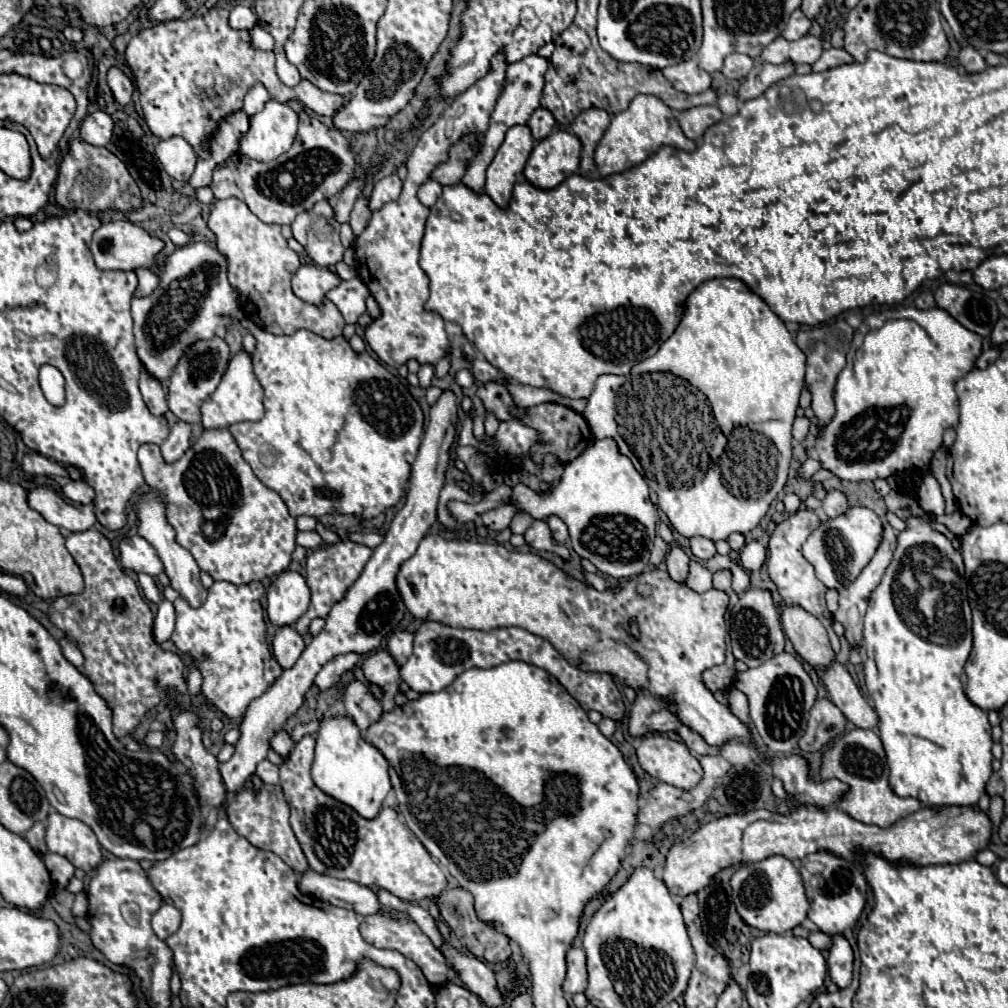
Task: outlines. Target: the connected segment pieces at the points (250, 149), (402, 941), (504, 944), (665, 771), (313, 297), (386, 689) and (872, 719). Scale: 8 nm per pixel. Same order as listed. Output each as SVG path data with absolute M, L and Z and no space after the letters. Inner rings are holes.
M270 99L260 113L250 117L250 129L242 135L238 153L256 161L272 161L290 149L296 129L296 111L286 103Z
M384 909L384 915L368 915L368 917L364 917L364 923L360 925L360 933L370 945L376 945L378 949L396 949L404 957L410 957L422 969L426 981L432 987L440 987L448 981L450 969L444 961L444 955L432 945L432 941L420 931L420 927L406 913Z
M454 887L454 889L446 889L442 895L438 895L438 909L442 919L448 923L448 927L456 933L458 941L478 959L482 961L490 961L490 963L502 963L506 959L510 959L512 951L510 951L510 943L508 937L498 933L490 923L482 923L476 917L474 911L474 897L462 889L462 887Z
M650 733L642 737L636 749L640 767L658 781L670 783L680 789L692 789L702 777L700 761L690 755L688 747L662 735Z
M302 265L296 275L292 277L292 291L296 297L300 297L306 303L318 305L326 291L334 289L341 279L336 271L328 267L316 267L316 265Z
M376 651L376 653L368 655L362 663L362 671L364 671L366 681L380 687L380 691L382 691L382 709L384 711L396 709L394 697L400 691L402 679L400 679L400 671L398 671L392 655L388 651Z
M834 661L830 669L822 673L822 681L828 689L828 697L846 715L850 723L854 723L860 729L874 729L878 725L876 711L860 695L856 683L852 681L850 673L842 663Z

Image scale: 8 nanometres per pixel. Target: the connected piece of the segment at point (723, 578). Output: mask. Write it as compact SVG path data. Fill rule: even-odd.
M718 571L714 575L714 587L720 589L720 591L724 591L724 593L728 593L728 597L730 597L728 609L732 609L736 605L736 601L738 601L738 595L732 589L732 573L730 571Z

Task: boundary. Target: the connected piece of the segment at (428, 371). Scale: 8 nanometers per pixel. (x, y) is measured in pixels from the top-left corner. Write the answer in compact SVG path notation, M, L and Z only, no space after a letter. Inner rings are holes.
M422 365L420 371L418 371L418 381L420 381L420 387L426 389L430 387L430 381L434 377L434 365Z

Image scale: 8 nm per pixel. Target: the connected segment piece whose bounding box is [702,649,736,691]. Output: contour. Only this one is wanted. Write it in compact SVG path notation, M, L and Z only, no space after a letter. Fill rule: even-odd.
M728 649L726 651L726 661L722 665L714 665L710 669L706 669L704 673L704 683L710 691L718 691L718 689L728 689L734 683L736 677L736 669L734 669L734 655Z

